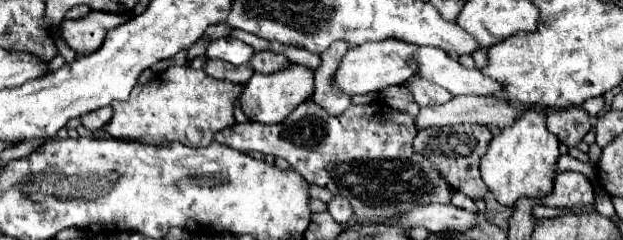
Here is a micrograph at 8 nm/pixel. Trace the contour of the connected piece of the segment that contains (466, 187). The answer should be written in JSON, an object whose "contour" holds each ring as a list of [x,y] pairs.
{"contour":[[[465,123],[465,125],[451,125],[451,127],[433,127],[417,133],[413,141],[413,151],[427,157],[429,163],[441,173],[441,177],[451,185],[453,191],[461,191],[473,201],[481,201],[489,193],[489,189],[481,179],[479,161],[485,155],[491,137],[493,137],[491,131],[481,125]]]}

